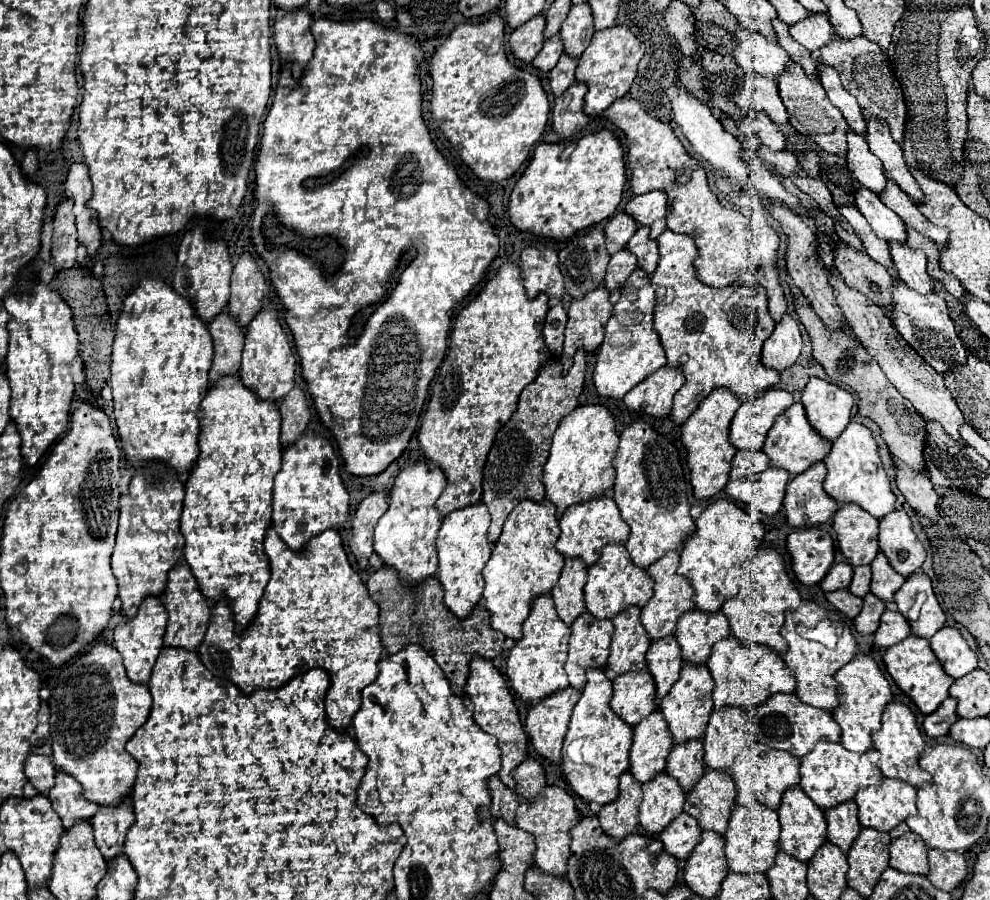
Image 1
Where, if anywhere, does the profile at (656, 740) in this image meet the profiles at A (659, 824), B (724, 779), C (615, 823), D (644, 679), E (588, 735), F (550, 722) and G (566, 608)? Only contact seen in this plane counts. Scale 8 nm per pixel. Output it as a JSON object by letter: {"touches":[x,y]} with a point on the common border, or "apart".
{"A":{"touches":[653,777]},"B":"apart","C":{"touches":[635,777]},"D":{"touches":[644,718]},"E":{"touches":[630,748]},"F":"apart","G":"apart"}

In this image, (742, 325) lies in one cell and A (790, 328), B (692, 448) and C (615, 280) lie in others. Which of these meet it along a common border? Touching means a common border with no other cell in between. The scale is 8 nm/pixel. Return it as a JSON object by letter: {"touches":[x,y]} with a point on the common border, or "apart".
{"A":{"touches":[761,353]},"B":{"touches":[707,397]},"C":"apart"}

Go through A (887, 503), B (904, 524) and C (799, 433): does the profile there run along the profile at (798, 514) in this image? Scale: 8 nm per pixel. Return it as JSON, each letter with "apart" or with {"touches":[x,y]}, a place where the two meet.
{"A":{"touches":[824,488]},"B":"apart","C":{"touches":[807,468]}}

